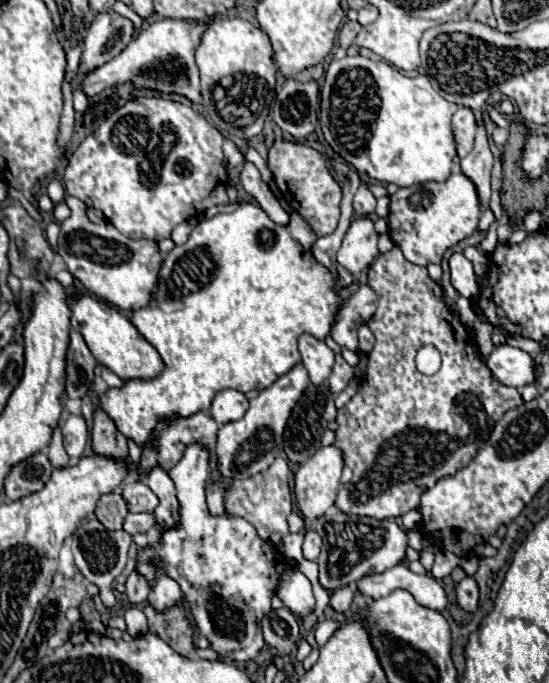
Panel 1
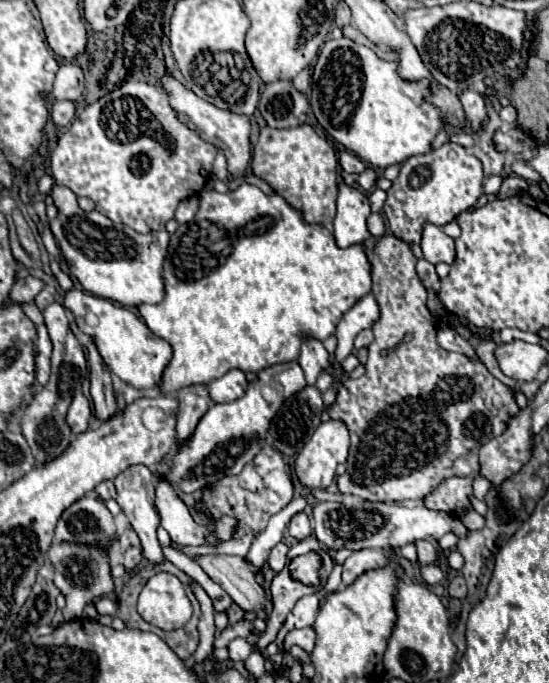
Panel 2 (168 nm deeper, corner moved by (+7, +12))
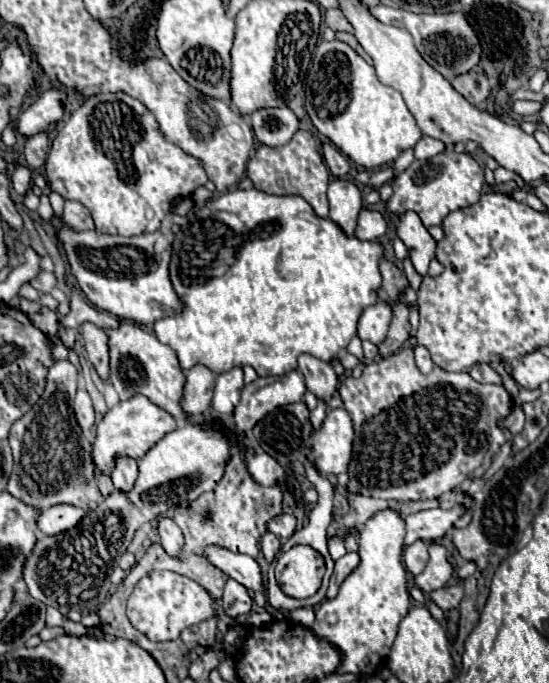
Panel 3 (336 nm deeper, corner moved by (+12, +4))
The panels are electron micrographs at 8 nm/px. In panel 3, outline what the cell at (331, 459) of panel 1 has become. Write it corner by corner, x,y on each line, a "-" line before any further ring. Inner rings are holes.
344,408
328,410
326,420
312,436
312,452
308,458
314,460
322,474
342,474
348,470
352,458
354,426
352,418

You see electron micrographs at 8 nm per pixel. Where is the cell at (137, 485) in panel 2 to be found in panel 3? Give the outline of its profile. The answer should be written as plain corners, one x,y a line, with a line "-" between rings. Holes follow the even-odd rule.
118,456
114,462
114,470
112,470
114,488
128,492
128,488
132,488
132,484
136,482
136,476
138,476
136,460
130,456

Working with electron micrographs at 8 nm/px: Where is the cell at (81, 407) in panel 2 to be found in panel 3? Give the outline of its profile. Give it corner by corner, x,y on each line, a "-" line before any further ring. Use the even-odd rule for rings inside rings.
78,390
74,398
74,412
82,430
90,430
94,426
94,408
86,390

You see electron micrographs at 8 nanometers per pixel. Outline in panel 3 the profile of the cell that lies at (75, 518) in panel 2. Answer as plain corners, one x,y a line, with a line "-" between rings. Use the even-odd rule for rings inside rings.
56,504
42,510
38,516
38,530
46,536
56,536
68,528
74,528
84,516
84,510
70,504

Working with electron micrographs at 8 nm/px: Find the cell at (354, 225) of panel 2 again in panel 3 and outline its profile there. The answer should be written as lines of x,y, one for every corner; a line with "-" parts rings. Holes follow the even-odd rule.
336,178
328,186
330,220
334,220
348,236
354,234
358,212
362,210
362,192
352,180

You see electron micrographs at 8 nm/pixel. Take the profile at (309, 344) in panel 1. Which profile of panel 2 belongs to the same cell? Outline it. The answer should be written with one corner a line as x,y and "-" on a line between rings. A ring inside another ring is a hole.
305,338
301,344
299,364
305,372
307,384
315,384
319,372
329,366
329,352
325,350
323,342
317,338

